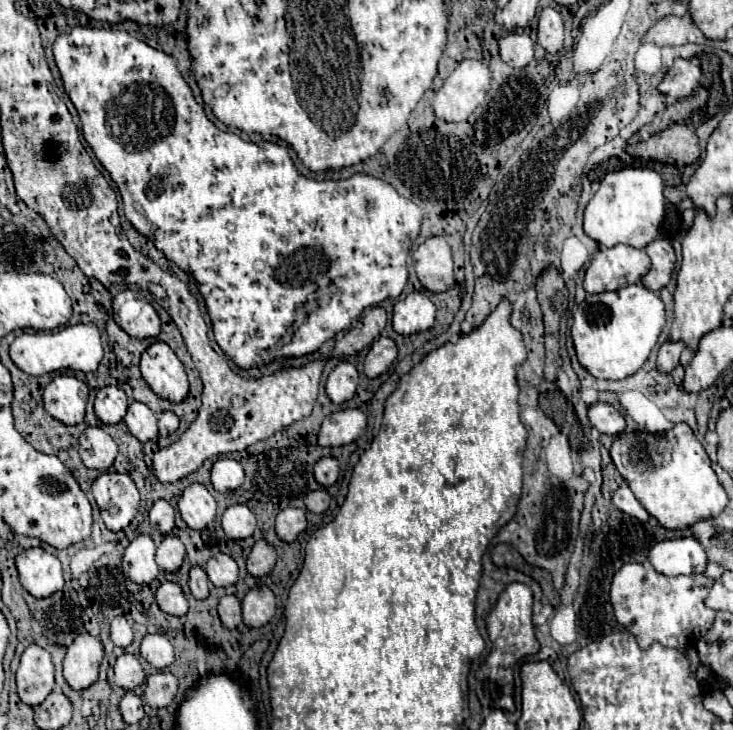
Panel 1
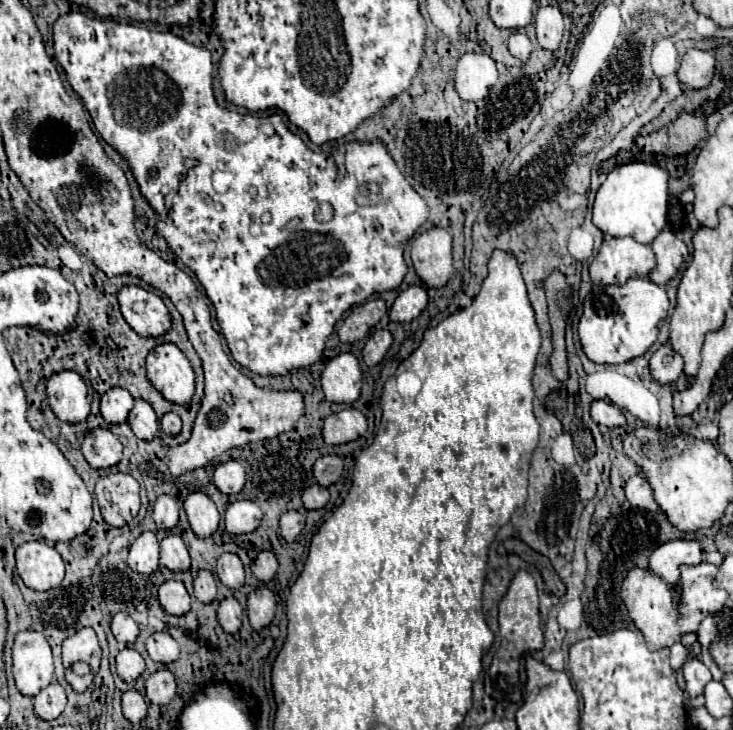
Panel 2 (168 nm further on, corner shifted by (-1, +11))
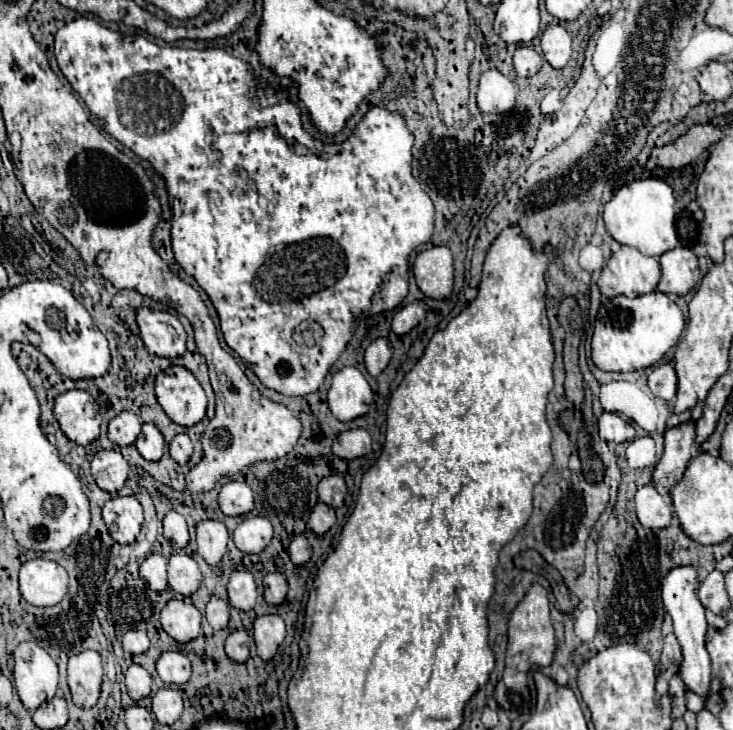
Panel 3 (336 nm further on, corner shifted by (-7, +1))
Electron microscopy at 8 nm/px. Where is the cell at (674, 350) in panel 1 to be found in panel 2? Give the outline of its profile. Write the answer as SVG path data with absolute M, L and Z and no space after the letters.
M670 342L662 344L652 360L650 360L650 374L654 376L654 380L658 380L660 384L670 384L674 380L678 380L678 376L684 370L684 360L680 354L676 354L670 346Z

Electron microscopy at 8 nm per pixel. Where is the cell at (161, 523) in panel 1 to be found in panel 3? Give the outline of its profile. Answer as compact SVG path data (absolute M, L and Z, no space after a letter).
M168 512L166 518L164 518L164 538L176 548L176 550L182 550L188 546L188 540L190 540L190 534L188 534L188 526L186 526L186 520L184 516L180 516L178 512Z

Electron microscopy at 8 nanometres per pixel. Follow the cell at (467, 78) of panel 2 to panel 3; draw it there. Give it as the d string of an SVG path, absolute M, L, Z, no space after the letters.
M486 70L480 76L478 86L478 108L484 114L506 114L514 108L518 88L498 70Z

